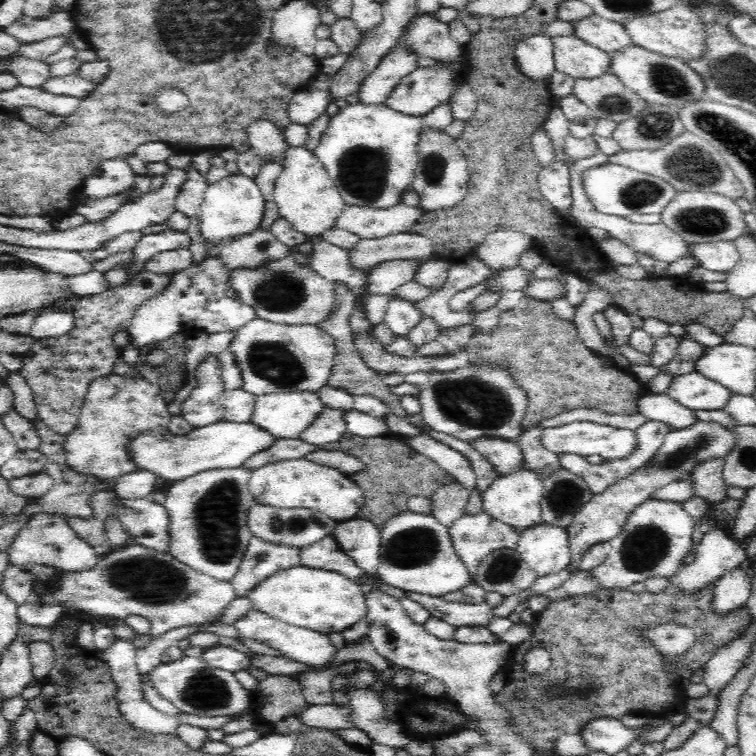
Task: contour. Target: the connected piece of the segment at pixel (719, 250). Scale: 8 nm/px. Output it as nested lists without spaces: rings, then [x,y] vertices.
[[[734,241],[710,242],[690,245],[690,255],[698,257],[700,266],[714,272],[730,272],[740,261]]]

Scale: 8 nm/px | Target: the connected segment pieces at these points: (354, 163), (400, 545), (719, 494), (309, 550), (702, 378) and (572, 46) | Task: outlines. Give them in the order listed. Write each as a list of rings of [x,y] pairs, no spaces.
[[[444,100],[424,117],[405,116],[385,105],[348,105],[337,116],[327,119],[329,126],[323,132],[315,156],[336,183],[347,204],[386,208],[398,203],[400,194],[413,181],[418,164],[420,130],[426,126],[445,130],[452,120],[454,116],[449,100]]]
[[[409,510],[394,516],[381,531],[381,549],[377,575],[380,581],[407,593],[448,597],[470,584],[468,571],[457,558],[449,529],[431,514],[414,514]]]
[[[706,457],[700,459],[692,468],[694,473],[694,494],[709,504],[727,499],[728,486],[723,481],[725,457]]]
[[[331,536],[302,549],[301,566],[336,572],[351,579],[358,579],[365,575],[365,571],[359,568],[352,558],[344,554]]]
[[[698,371],[678,377],[668,395],[694,410],[724,410],[735,392]]]
[[[577,36],[554,37],[554,60],[556,69],[576,80],[615,75],[612,54]]]

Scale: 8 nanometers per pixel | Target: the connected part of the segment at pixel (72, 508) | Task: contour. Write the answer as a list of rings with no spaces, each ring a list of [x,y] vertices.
[[[39,418],[34,420],[34,425],[41,440],[38,448],[47,458],[45,471],[51,474],[54,484],[44,496],[29,500],[24,507],[23,513],[29,517],[38,516],[38,514],[49,514],[50,516],[59,514],[66,519],[70,517],[81,518],[86,522],[94,520],[94,509],[87,505],[89,494],[95,490],[112,488],[111,483],[104,482],[104,480],[90,474],[76,472],[66,460],[66,437],[46,426]]]

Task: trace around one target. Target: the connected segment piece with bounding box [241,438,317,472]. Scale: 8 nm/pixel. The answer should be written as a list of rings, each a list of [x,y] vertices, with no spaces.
[[[287,438],[276,439],[268,448],[260,450],[260,452],[252,454],[250,458],[247,458],[241,464],[241,467],[248,472],[252,472],[261,466],[266,466],[273,462],[303,458],[305,454],[312,452],[316,448],[316,446],[309,445],[300,438],[292,438],[292,440]]]

